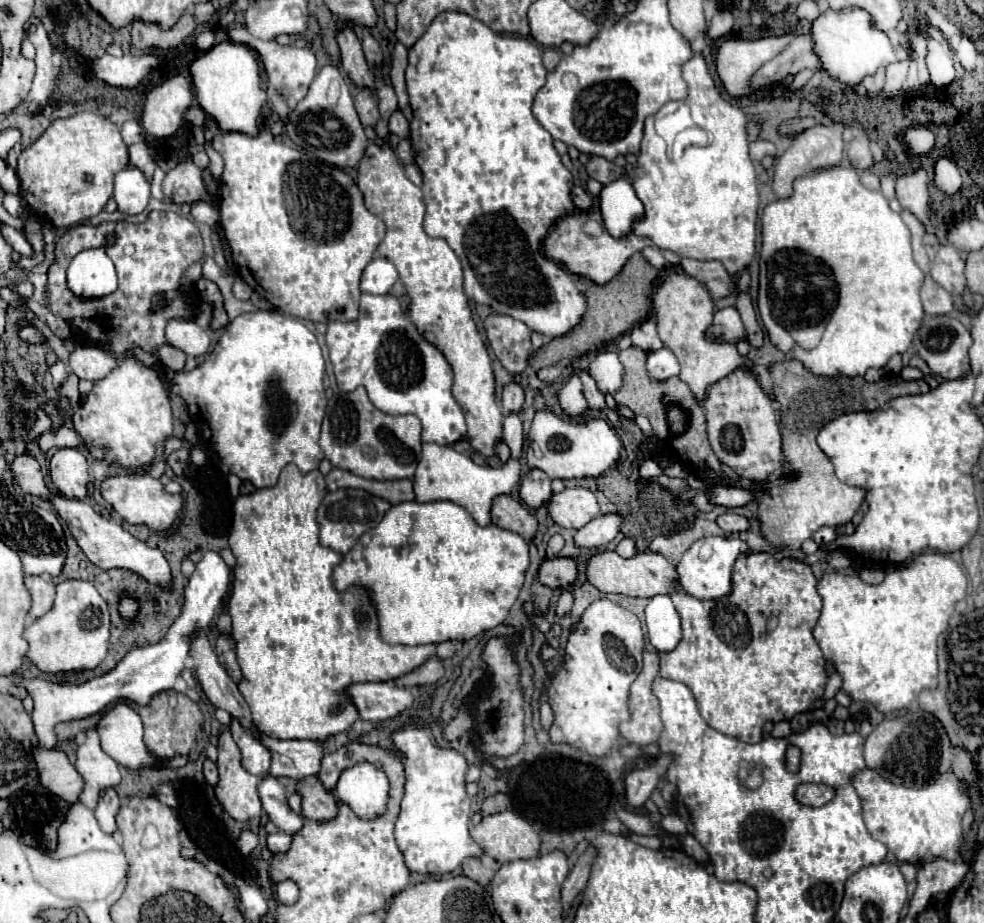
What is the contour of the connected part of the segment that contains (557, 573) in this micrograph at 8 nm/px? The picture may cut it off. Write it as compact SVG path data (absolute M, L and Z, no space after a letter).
M573 558L545 560L539 568L539 580L551 590L569 588L577 580L577 562Z

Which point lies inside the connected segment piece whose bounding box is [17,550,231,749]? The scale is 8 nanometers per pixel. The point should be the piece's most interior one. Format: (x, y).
(145, 671)

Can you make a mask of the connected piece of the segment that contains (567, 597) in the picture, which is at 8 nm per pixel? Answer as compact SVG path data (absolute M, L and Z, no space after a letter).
M563 590L563 594L559 596L559 602L557 602L557 616L569 614L571 604L573 604L573 594L569 590Z

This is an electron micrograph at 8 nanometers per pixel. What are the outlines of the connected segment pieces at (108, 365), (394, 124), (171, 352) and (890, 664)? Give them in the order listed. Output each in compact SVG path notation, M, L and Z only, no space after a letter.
M77 344L73 354L69 356L69 368L81 378L81 380L103 380L111 368L115 368L117 358L99 346L93 344Z
M397 109L389 119L389 130L393 134L397 134L399 138L407 138L409 136L409 122L403 116L403 113Z
M161 346L157 356L159 356L161 362L163 362L167 368L171 368L173 372L179 372L179 370L185 368L185 360L187 360L187 356L185 356L181 350L177 350L177 348Z
M925 552L919 554L911 560L907 560L905 564L893 566L887 570L885 580L881 584L867 584L863 582L857 574L841 574L841 572L825 572L817 584L819 596L822 599L822 610L816 627L813 630L813 636L823 652L823 658L827 662L831 662L835 666L835 670L841 674L843 678L843 692L853 700L853 702L871 702L881 714L889 714L889 712L899 712L905 710L913 700L917 700L917 696L921 694L921 690L925 688L937 688L937 638L941 636L941 632L945 632L945 628L949 628L949 620L955 614L955 604L959 600L963 600L967 596L967 576L963 574L961 566L947 554L941 552Z

